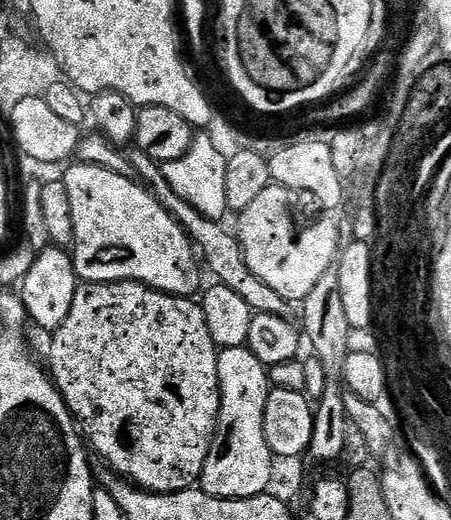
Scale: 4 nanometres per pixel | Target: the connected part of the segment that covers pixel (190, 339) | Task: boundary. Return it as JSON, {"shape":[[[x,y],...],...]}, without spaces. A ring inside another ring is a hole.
{"shape":[[[133,280],[120,283],[83,283],[73,297],[73,306],[69,308],[69,317],[61,321],[61,325],[50,336],[51,348],[47,351],[47,359],[51,362],[49,375],[55,388],[61,393],[65,405],[75,416],[75,422],[81,428],[90,450],[104,459],[110,470],[132,480],[136,487],[145,491],[153,491],[168,495],[171,491],[186,491],[194,488],[203,476],[203,466],[215,437],[215,427],[219,424],[219,351],[213,337],[209,333],[207,315],[202,306],[194,298],[166,295],[163,291],[154,291],[144,283]]]}

